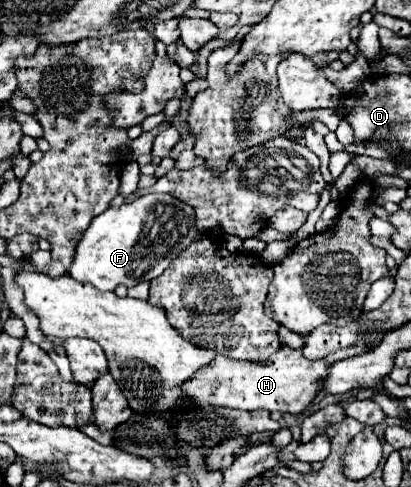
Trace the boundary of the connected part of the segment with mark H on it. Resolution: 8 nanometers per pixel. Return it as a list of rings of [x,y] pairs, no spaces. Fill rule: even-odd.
[[[357,341],[355,347],[347,351],[335,351],[327,359],[309,361],[301,355],[301,351],[293,351],[289,347],[281,347],[271,355],[267,363],[251,363],[237,361],[225,355],[217,355],[215,361],[199,369],[191,381],[183,383],[183,395],[189,403],[207,403],[213,407],[229,407],[229,409],[267,409],[267,411],[283,411],[283,413],[301,413],[313,401],[313,397],[321,389],[321,379],[327,373],[325,369],[339,359],[347,359],[353,355],[365,353],[365,343]]]

